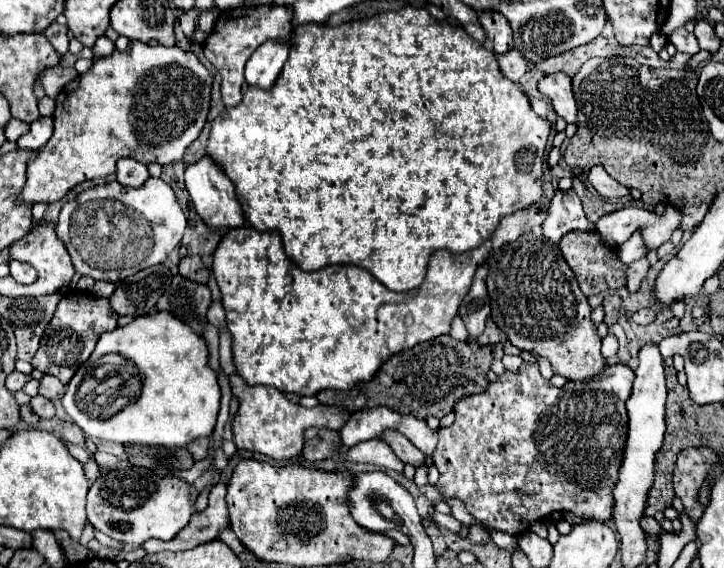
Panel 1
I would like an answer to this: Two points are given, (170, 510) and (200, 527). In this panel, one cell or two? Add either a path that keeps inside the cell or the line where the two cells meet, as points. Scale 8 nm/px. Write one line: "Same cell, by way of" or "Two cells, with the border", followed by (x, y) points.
Two cells, with the border (141, 546), (145, 541), (152, 538), (170, 541), (175, 535), (182, 532), (184, 528), (187, 528), (187, 525), (190, 525), (193, 513)

